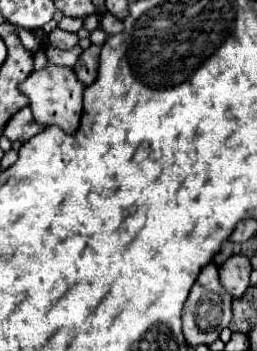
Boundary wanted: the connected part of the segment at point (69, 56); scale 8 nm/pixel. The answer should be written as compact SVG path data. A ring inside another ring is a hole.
M35 29L33 33L35 33L35 37L39 37L39 39L41 39L41 45L43 45L43 51L45 51L45 55L47 55L49 63L67 65L67 67L73 67L73 65L75 65L77 57L81 55L81 47L79 47L79 45L77 45L77 47L73 47L73 49L63 51L63 49L57 49L57 47L49 45L49 41L47 41L47 33L45 33L43 29Z

